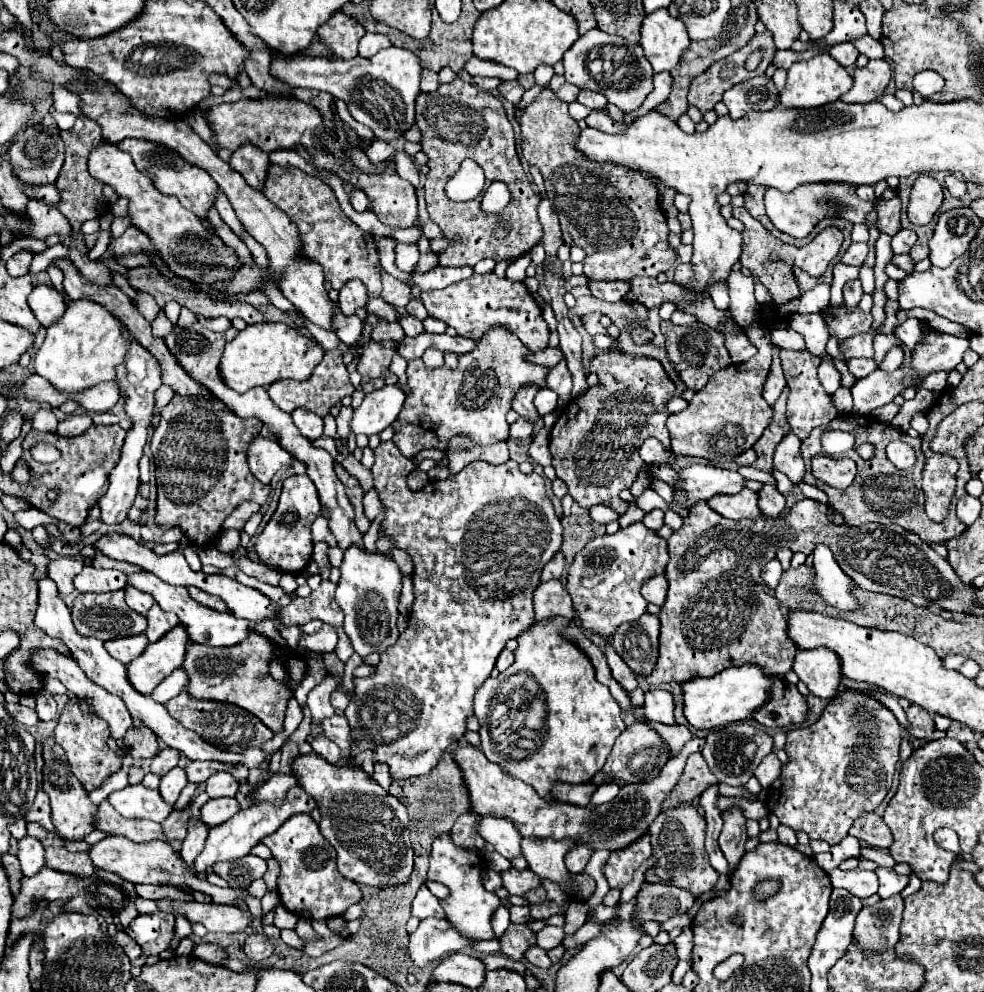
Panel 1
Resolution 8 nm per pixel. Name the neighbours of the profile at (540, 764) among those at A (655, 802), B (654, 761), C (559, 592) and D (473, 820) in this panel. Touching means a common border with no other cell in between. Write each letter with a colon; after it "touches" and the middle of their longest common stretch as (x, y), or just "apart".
A: touches (512, 774)
B: touches (612, 747)
C: touches (553, 617)
D: apart

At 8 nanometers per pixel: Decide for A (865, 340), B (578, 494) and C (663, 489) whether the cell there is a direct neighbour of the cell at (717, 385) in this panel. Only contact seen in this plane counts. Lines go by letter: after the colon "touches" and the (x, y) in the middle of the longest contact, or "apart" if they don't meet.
A: apart
B: touches (668, 431)
C: apart

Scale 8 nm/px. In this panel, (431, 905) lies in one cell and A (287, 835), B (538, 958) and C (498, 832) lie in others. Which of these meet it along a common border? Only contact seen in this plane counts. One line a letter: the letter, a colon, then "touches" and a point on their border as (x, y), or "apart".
A: apart
B: apart
C: apart

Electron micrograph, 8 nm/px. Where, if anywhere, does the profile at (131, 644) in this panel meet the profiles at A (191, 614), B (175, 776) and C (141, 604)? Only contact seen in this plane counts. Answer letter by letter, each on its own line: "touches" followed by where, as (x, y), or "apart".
A: apart
B: apart
C: apart

